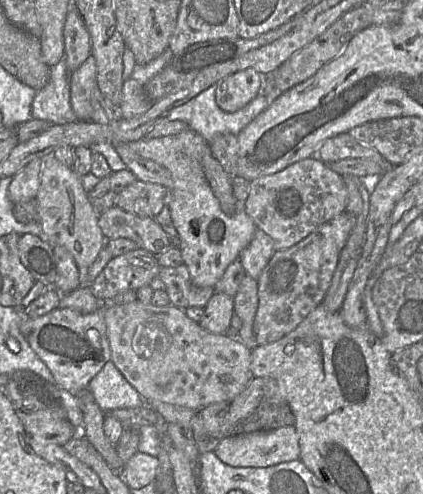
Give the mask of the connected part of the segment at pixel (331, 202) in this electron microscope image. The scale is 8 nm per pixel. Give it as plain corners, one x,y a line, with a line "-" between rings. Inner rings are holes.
315,153
277,173
252,180
244,209
256,227
271,238
276,251
292,247
320,225
344,213
347,199
342,176
332,171

